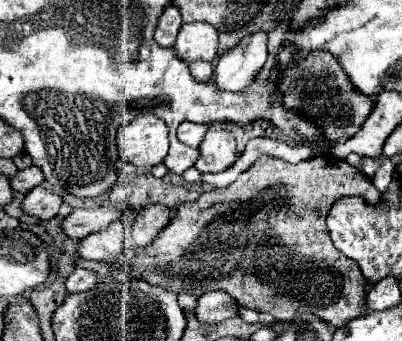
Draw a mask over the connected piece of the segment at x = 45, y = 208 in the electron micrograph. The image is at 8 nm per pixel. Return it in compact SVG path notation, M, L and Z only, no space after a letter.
M36 186L26 194L26 198L22 202L22 208L24 208L24 212L28 212L32 216L38 216L42 220L50 220L52 216L58 214L62 202L64 200L62 200L60 194L48 190L48 188Z

